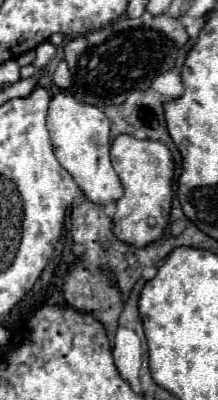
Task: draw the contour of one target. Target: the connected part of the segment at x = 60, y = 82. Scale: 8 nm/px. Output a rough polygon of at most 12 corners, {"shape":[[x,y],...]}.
{"shape":[[65,61],[54,72],[54,83],[62,91],[71,86],[72,76]]}

